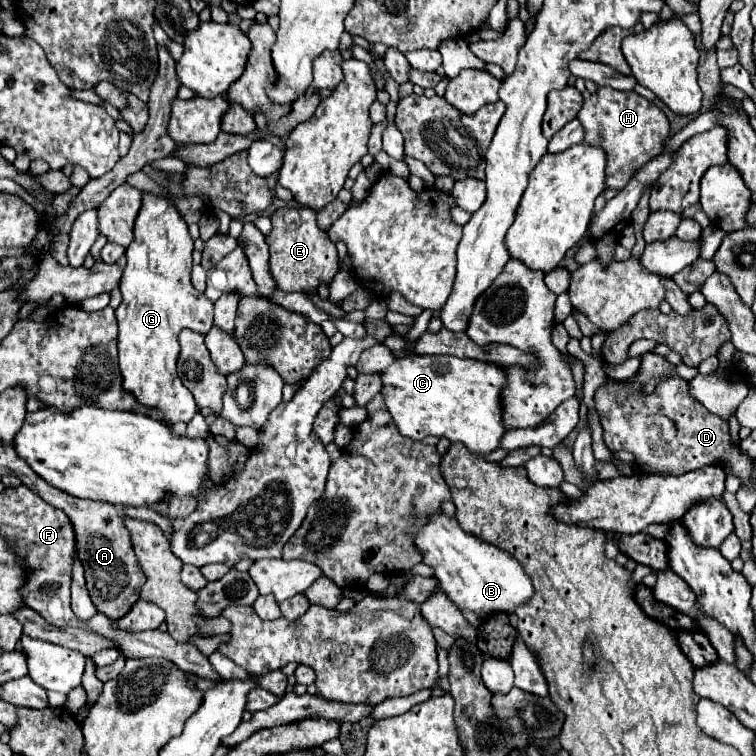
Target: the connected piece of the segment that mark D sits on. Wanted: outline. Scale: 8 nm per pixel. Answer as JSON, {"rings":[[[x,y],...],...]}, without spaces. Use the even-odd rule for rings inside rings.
{"rings":[[[643,354],[643,364],[633,384],[609,382],[595,392],[595,406],[603,414],[603,442],[611,452],[627,450],[637,456],[637,466],[661,474],[685,474],[697,468],[725,462],[725,472],[735,474],[743,484],[751,482],[753,460],[747,460],[737,446],[731,444],[729,424],[719,416],[707,412],[697,400],[691,400],[687,380],[671,376],[663,380],[663,372],[675,368],[663,356]],[[647,378],[659,380],[653,394],[643,396],[637,390]]]}

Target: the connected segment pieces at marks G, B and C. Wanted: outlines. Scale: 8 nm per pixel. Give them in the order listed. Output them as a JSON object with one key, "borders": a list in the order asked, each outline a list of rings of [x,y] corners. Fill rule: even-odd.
{"borders":[[[[145,192],[135,220],[135,240],[125,250],[127,266],[119,284],[123,302],[115,310],[119,324],[117,348],[123,390],[131,392],[139,404],[161,410],[165,424],[189,422],[197,412],[191,392],[177,376],[177,336],[183,328],[207,334],[213,326],[213,302],[191,284],[191,252],[193,240],[175,206]]],[[[443,512],[431,516],[415,542],[423,554],[423,562],[435,570],[441,590],[457,608],[469,608],[479,618],[487,618],[493,612],[513,612],[533,594],[529,576],[523,574],[523,568],[515,564],[513,556],[465,534],[457,520],[447,518]]],[[[405,356],[399,358],[387,368],[387,372],[381,372],[381,394],[385,398],[385,406],[391,414],[391,420],[399,434],[411,438],[411,440],[423,440],[425,436],[437,436],[447,438],[449,442],[461,442],[467,450],[473,454],[487,454],[499,446],[501,436],[505,434],[505,426],[501,420],[501,406],[499,406],[499,394],[505,384],[503,370],[489,362],[469,360],[469,358],[455,358],[455,356]]]]}

